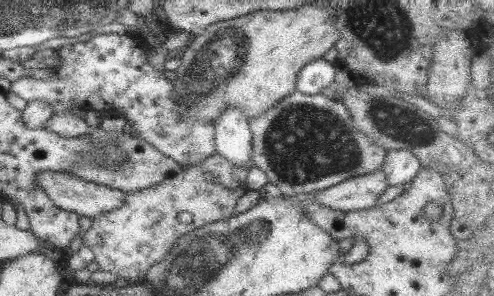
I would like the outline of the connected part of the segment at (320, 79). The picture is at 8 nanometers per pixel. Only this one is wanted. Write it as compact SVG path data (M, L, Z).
M321 58L310 60L299 69L295 89L301 94L311 96L322 88L332 87L335 76L334 64Z

